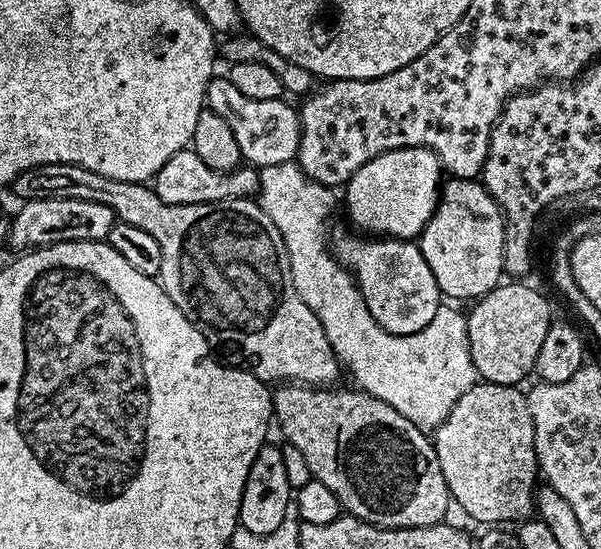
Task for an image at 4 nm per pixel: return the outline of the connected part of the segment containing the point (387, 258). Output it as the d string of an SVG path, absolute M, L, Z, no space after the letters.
M340 235L337 239L335 236L330 250L351 271L374 321L391 335L413 335L426 329L442 305L442 296L430 265L426 265L426 257L422 257L419 242L352 235Z

